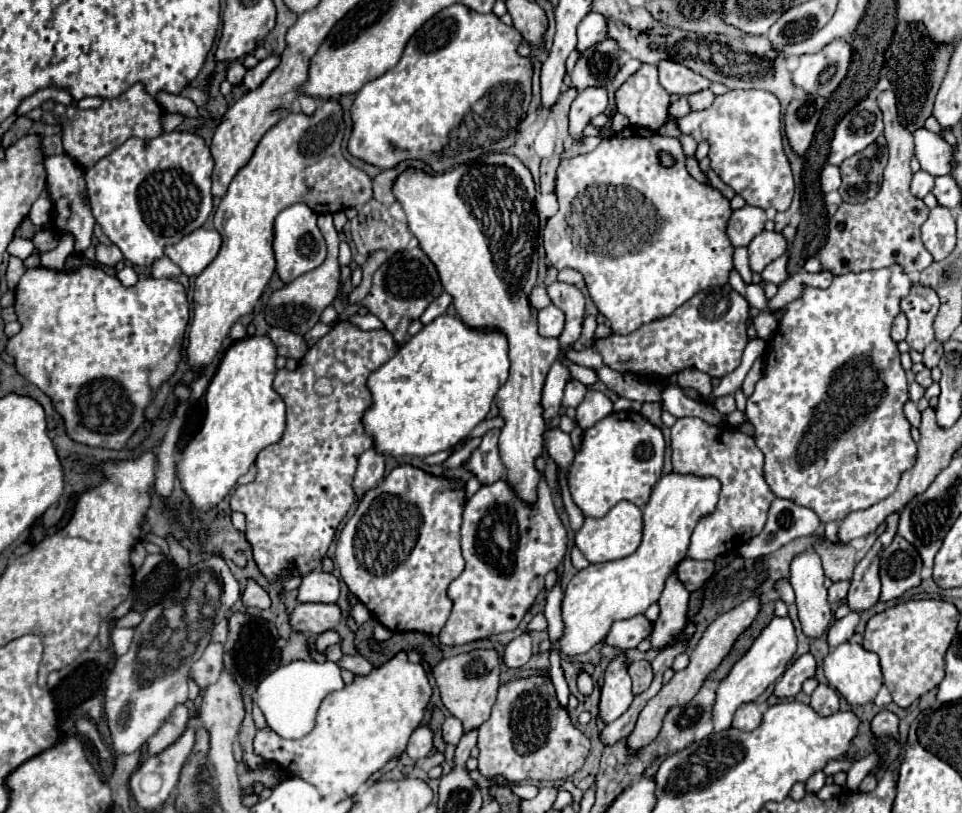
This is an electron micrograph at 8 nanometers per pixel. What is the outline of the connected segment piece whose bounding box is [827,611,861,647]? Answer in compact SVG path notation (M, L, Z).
M851 611L851 613L847 613L843 619L837 619L837 621L833 623L833 627L829 629L829 633L827 633L829 647L837 647L839 643L849 641L851 635L855 633L855 627L857 627L857 623L859 623L859 617L861 617L859 613Z

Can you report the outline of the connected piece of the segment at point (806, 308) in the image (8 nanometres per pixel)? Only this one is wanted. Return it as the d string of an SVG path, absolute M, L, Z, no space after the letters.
M899 265L877 269L877 271L837 275L827 289L805 287L803 295L785 307L785 315L783 315L783 319L779 323L779 329L777 329L777 333L775 333L775 337L771 339L771 345L769 345L769 355L767 355L767 361L765 361L765 373L759 379L759 383L755 385L755 393L747 399L745 413L747 413L749 421L755 427L757 447L765 453L763 475L765 475L771 491L777 497L791 499L791 501L795 501L803 507L813 509L821 517L823 523L841 521L849 513L859 511L859 509L867 509L871 505L875 505L877 501L885 499L887 495L891 495L895 491L899 479L901 479L901 473L905 469L909 469L915 461L917 445L911 437L911 423L907 421L907 417L903 413L903 405L909 401L909 383L907 383L907 375L905 375L905 371L901 367L901 361L899 361L897 343L889 335L893 319L901 311L899 301L909 293L909 289L911 289L909 275Z

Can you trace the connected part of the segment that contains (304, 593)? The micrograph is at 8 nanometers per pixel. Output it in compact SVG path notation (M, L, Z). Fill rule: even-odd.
M311 571L303 577L297 599L299 603L335 603L339 599L339 581L333 573Z

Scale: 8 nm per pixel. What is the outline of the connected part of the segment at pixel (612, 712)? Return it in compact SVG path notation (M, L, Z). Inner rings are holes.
M619 655L609 663L605 671L605 683L601 687L601 699L599 699L599 717L603 719L603 723L611 723L627 711L631 701L633 693L631 693L631 679L627 675L625 655Z

